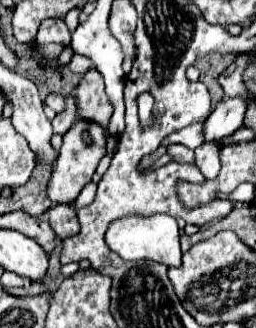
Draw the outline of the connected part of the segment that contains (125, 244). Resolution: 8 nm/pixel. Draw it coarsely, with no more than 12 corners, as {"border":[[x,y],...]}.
{"border":[[168,214],[120,218],[106,244],[124,260],[182,266]]}

